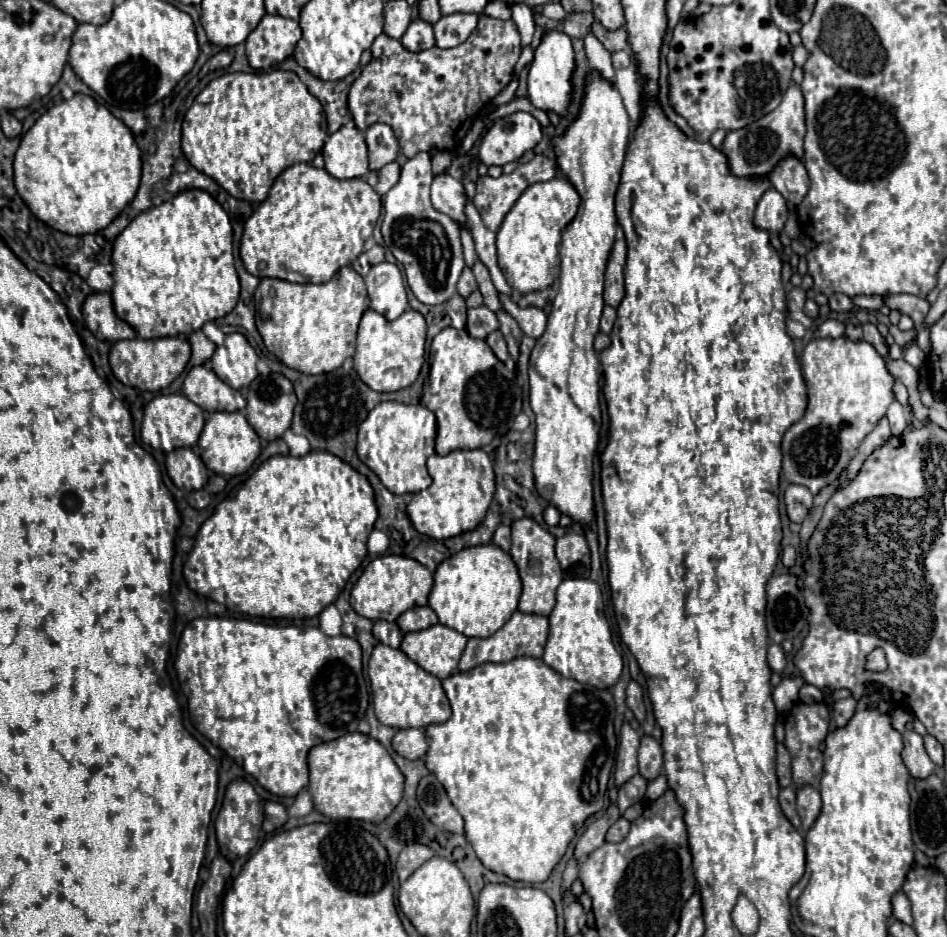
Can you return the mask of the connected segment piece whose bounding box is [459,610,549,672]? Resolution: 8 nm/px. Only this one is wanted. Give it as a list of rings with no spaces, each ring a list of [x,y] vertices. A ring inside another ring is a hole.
[[[517,610],[511,616],[511,620],[501,630],[497,630],[493,636],[489,636],[489,638],[469,638],[467,648],[465,648],[465,652],[459,660],[459,672],[467,672],[471,668],[475,668],[477,664],[485,664],[485,662],[505,664],[505,662],[511,662],[511,660],[521,658],[521,656],[541,658],[545,642],[547,642],[547,634],[549,634],[549,624],[547,624],[545,616],[523,614],[523,612]]]

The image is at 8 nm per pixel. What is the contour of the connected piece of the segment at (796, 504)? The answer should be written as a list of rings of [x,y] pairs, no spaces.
[[[789,484],[789,488],[785,490],[785,506],[787,506],[789,520],[801,524],[809,512],[809,508],[813,506],[813,494],[805,486]]]

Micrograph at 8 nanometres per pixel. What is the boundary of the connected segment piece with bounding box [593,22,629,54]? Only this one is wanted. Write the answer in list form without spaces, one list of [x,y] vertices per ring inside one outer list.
[[[599,22],[593,24],[593,36],[613,54],[613,52],[619,52],[619,50],[625,50],[629,46],[627,42],[627,30],[625,28],[619,28],[619,30],[605,30]]]

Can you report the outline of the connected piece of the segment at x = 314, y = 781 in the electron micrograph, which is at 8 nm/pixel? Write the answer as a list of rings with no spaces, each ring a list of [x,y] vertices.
[[[353,732],[309,750],[309,786],[315,810],[335,820],[381,824],[403,798],[403,774],[389,752],[371,736]]]

